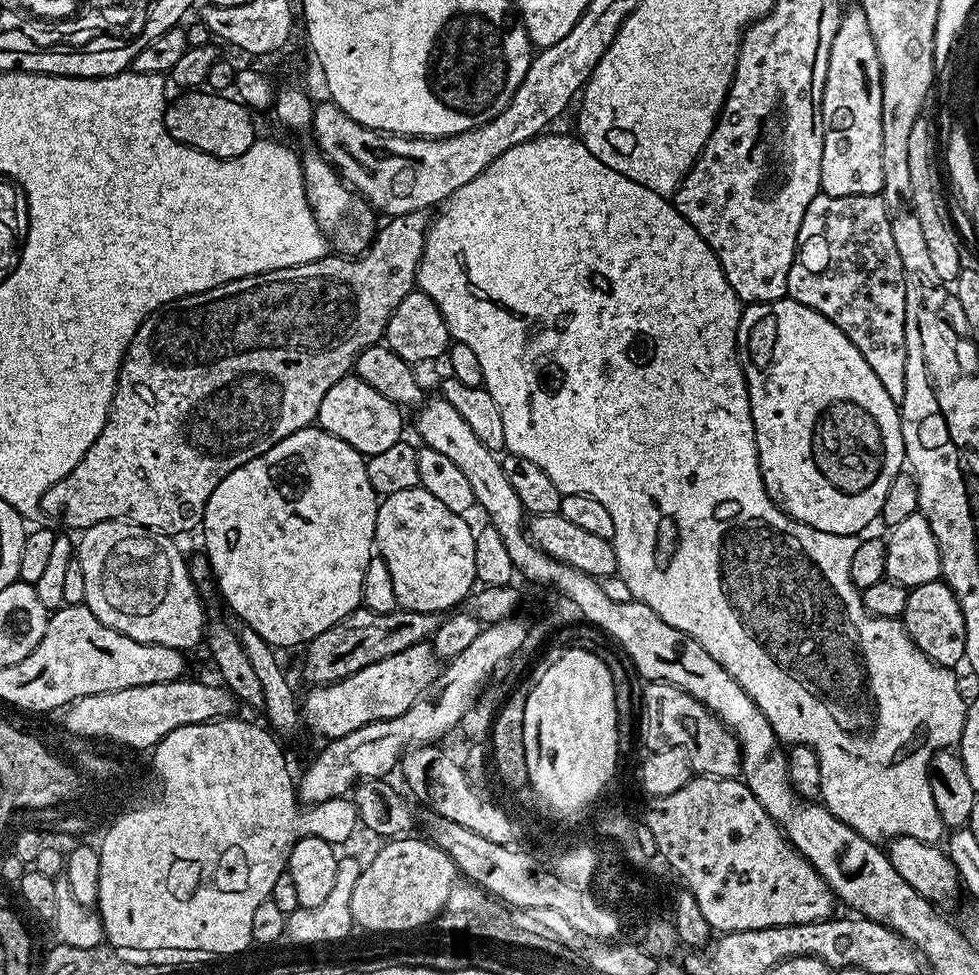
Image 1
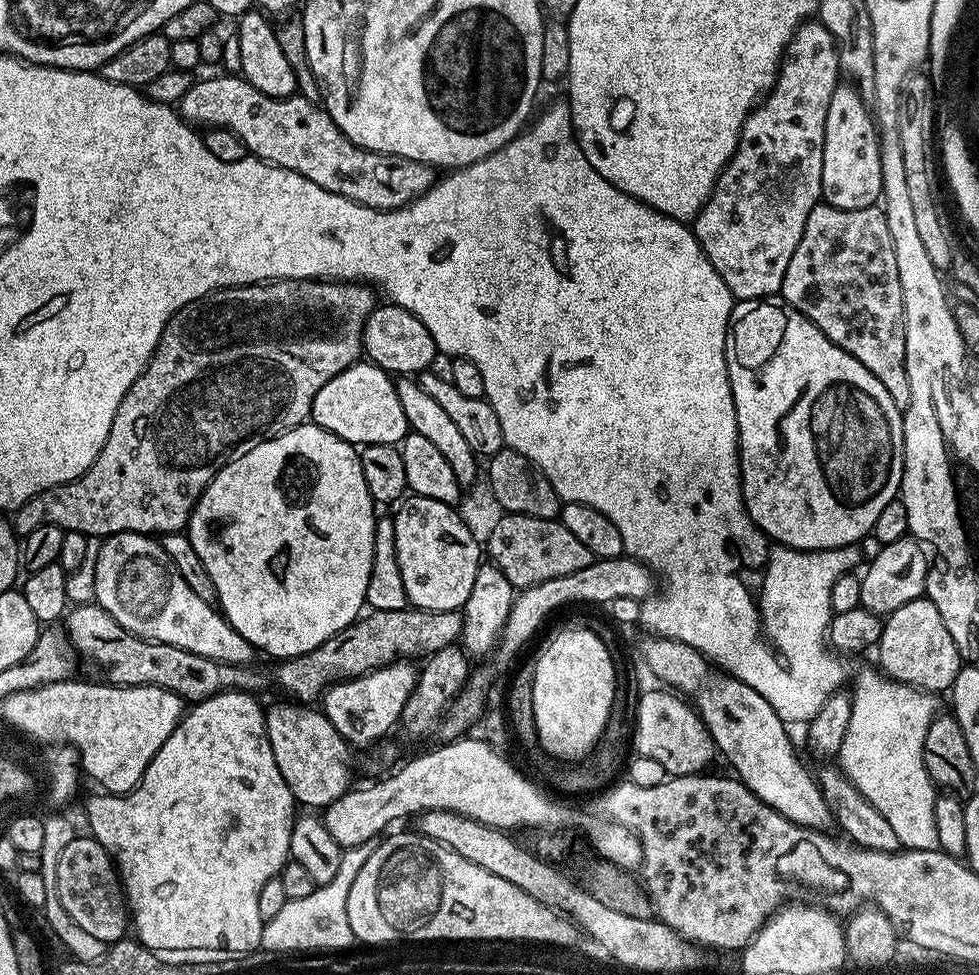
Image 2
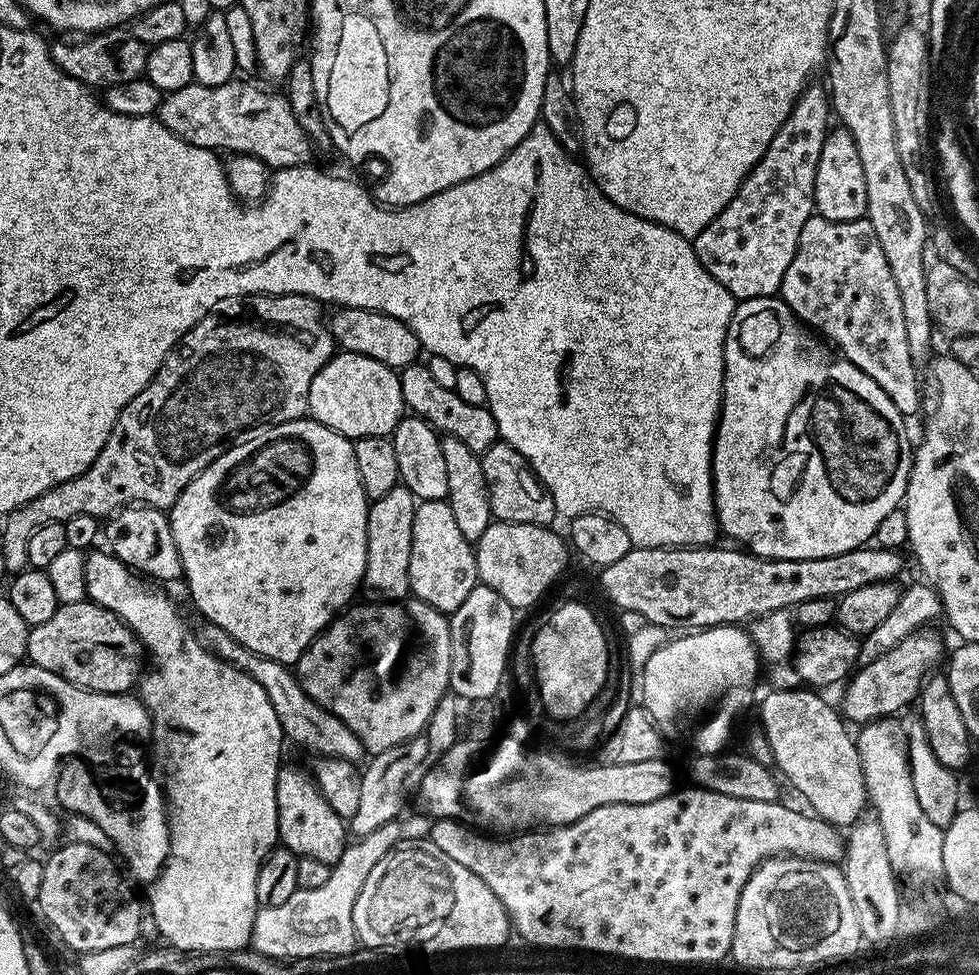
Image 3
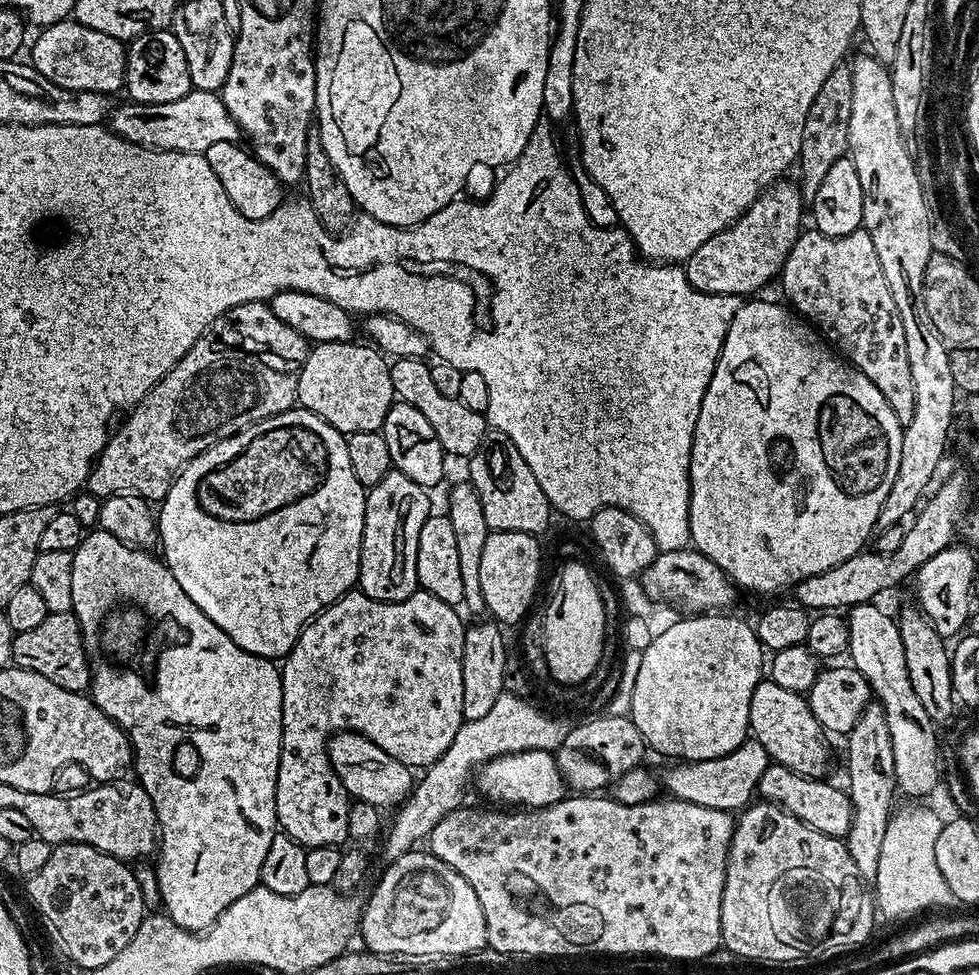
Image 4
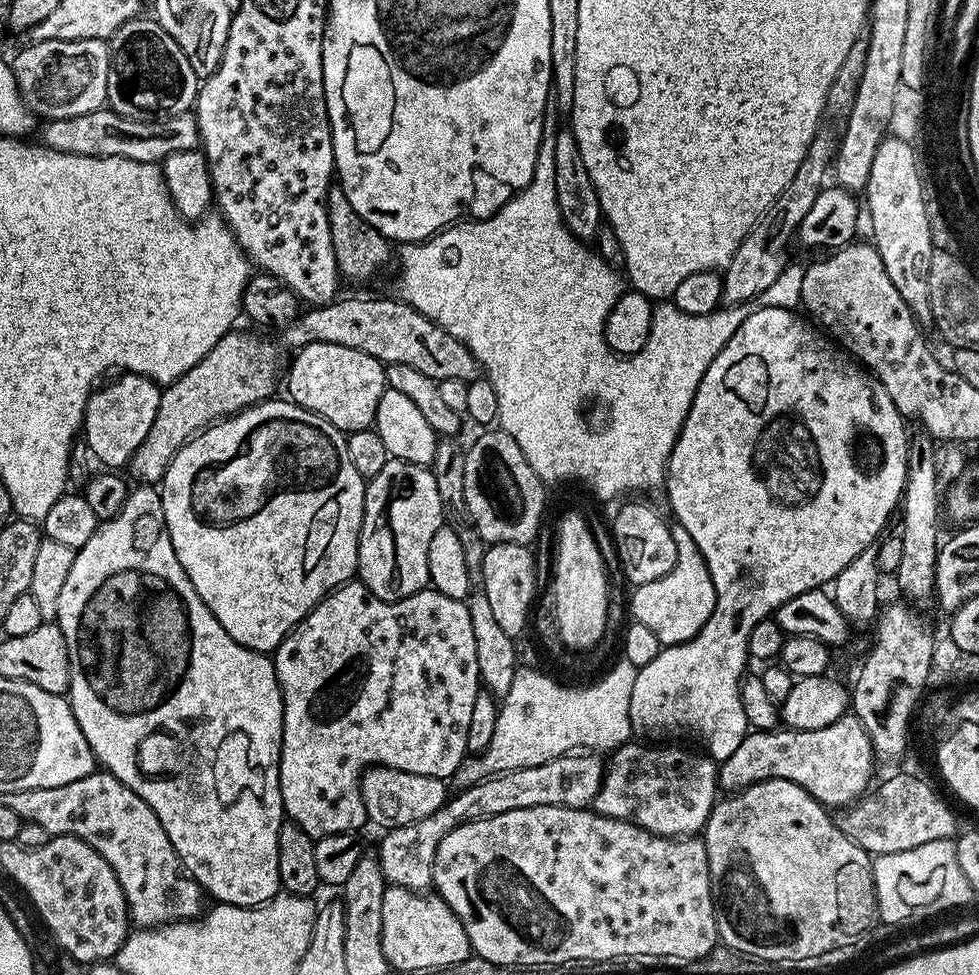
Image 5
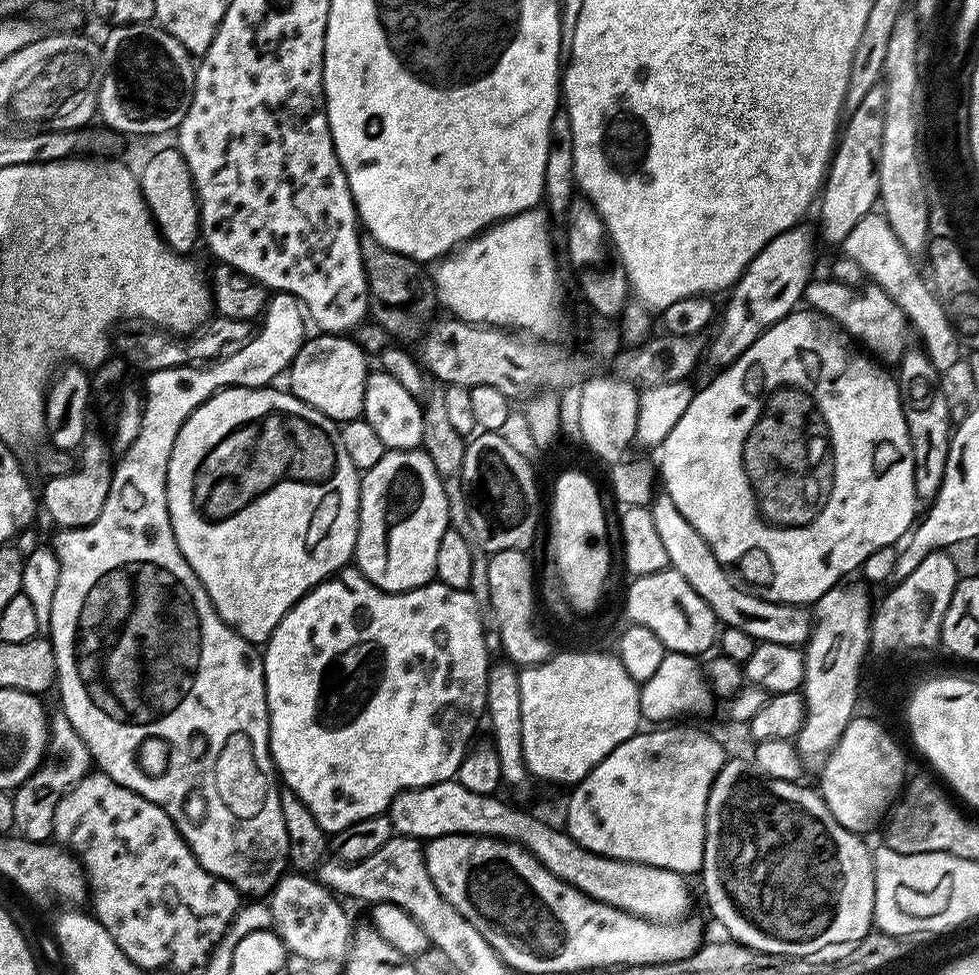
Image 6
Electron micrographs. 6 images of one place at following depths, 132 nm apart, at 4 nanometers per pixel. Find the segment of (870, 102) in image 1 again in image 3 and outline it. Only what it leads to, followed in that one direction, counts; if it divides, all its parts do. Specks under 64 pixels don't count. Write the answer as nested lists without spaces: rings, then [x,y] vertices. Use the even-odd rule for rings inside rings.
[[[836,126],[829,131],[822,146],[822,158],[818,158],[818,170],[814,182],[815,215],[830,222],[850,222],[865,219],[868,210],[866,198],[866,174],[862,174],[862,158],[858,146],[848,129]]]

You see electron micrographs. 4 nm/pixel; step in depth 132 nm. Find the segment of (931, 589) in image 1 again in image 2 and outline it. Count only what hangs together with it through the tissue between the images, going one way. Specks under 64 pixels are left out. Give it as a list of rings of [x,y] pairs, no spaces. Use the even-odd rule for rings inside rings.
[[[927,598],[906,602],[906,606],[898,606],[898,610],[888,613],[880,629],[879,652],[879,671],[892,680],[929,694],[947,693],[962,667],[962,653],[954,638],[950,638],[950,630],[946,630],[938,606]]]

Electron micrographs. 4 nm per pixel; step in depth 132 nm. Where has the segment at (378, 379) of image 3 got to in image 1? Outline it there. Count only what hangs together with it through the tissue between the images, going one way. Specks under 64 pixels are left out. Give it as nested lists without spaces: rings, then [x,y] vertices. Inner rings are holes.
[[[349,374],[334,382],[330,390],[326,390],[326,398],[322,398],[322,406],[318,410],[315,423],[325,432],[342,438],[342,442],[346,442],[351,448],[358,450],[361,456],[367,458],[374,454],[382,454],[382,450],[394,446],[405,435],[404,420],[400,415],[401,409],[394,402],[390,402],[390,398],[382,398],[382,394],[374,390],[374,386],[370,386],[355,374]]]

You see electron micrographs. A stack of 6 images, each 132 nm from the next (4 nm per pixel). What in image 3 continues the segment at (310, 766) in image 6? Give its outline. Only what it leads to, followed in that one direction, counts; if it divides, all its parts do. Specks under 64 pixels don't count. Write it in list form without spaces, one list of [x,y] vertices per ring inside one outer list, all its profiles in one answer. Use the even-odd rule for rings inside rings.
[[[415,598],[405,599],[403,602],[364,602],[361,608],[352,606],[343,614],[336,617],[319,636],[316,641],[308,647],[300,656],[294,665],[294,671],[300,685],[306,690],[306,694],[310,698],[314,698],[326,710],[330,710],[338,718],[342,718],[342,722],[346,722],[346,726],[350,726],[350,730],[367,734],[367,732],[384,732],[384,748],[393,748],[399,744],[404,744],[408,740],[413,740],[420,732],[424,731],[424,727],[430,722],[430,714],[434,714],[434,710],[438,706],[438,702],[449,691],[451,682],[451,630],[449,628],[449,617],[445,613],[434,610],[426,602]],[[281,767],[276,775],[276,805],[278,805],[278,840],[296,856],[318,858],[318,862],[337,864],[346,847],[346,824],[322,798],[315,783],[296,768]]]

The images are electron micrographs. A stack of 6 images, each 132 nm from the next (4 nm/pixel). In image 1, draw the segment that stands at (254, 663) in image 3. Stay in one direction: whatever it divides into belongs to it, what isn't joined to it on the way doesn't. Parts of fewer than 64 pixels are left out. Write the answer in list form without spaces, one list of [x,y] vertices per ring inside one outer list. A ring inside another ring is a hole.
[[[107,520],[83,529],[79,533],[80,544],[75,545],[74,556],[82,566],[82,578],[86,578],[84,607],[88,608],[98,622],[134,638],[134,642],[170,646],[189,650],[206,636],[204,604],[200,601],[198,586],[188,572],[188,560],[180,553],[175,539],[138,526],[127,520]]]

